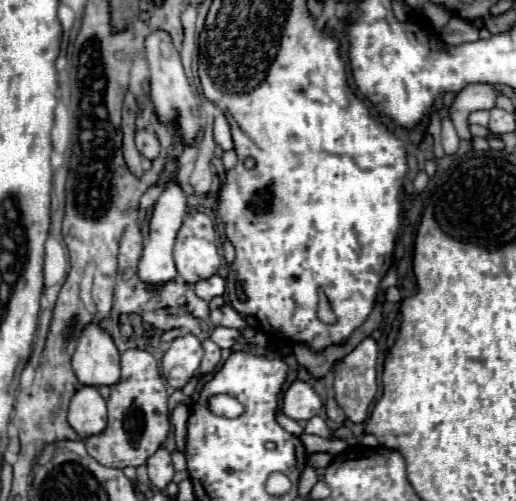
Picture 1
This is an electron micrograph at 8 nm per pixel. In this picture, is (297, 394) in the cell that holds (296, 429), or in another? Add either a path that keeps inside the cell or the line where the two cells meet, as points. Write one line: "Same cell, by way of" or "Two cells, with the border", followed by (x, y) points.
Two cells, with the border (281, 411), (290, 419), (294, 419), (294, 421), (304, 423)

